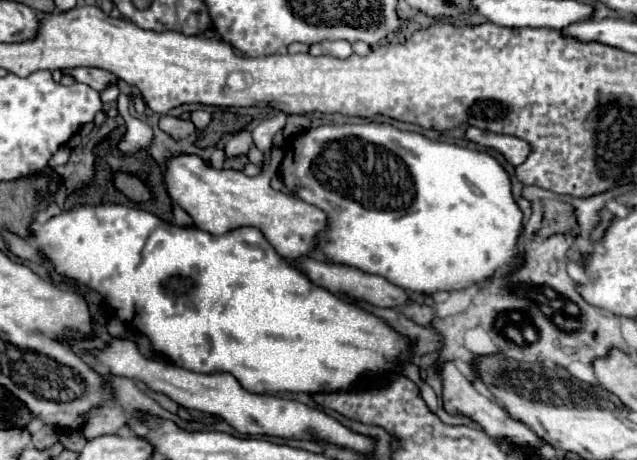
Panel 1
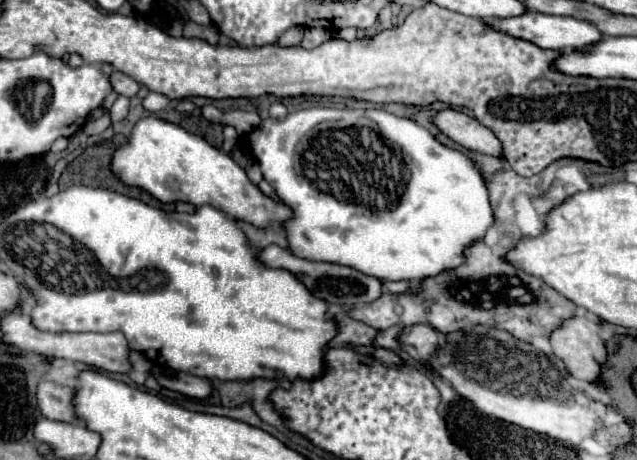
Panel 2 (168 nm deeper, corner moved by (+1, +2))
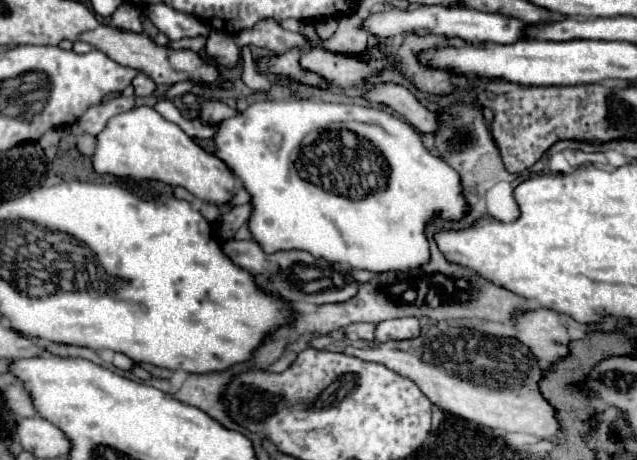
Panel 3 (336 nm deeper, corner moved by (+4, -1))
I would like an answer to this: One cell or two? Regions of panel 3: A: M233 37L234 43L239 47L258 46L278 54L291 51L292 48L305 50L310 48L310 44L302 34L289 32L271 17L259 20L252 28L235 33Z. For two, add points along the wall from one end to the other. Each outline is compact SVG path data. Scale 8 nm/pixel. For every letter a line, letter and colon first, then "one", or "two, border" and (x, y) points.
A: one

